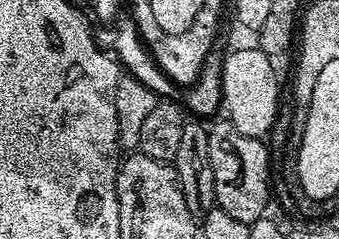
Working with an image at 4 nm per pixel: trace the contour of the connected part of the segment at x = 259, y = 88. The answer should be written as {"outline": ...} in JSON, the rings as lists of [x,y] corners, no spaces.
{"outline":[[[255,45],[229,50],[224,61],[222,106],[225,113],[227,111],[226,118],[239,132],[245,133],[245,137],[263,139],[266,131],[274,128],[281,84],[271,63],[274,63],[272,56]]]}

